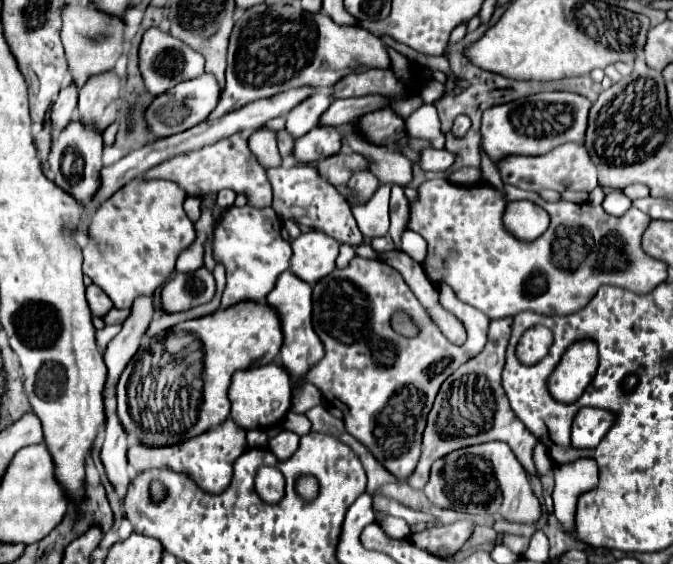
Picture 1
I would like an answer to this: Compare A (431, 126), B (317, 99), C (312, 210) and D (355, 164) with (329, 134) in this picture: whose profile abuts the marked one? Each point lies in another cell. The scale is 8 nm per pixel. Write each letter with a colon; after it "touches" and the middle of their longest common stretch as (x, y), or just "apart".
A: apart
B: touches (306, 132)
C: touches (305, 163)
D: touches (331, 155)

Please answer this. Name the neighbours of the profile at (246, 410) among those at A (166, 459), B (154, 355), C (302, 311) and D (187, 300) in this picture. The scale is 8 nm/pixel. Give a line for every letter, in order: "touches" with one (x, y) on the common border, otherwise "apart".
A: touches (237, 424)
B: touches (232, 376)
C: touches (288, 372)
D: apart

